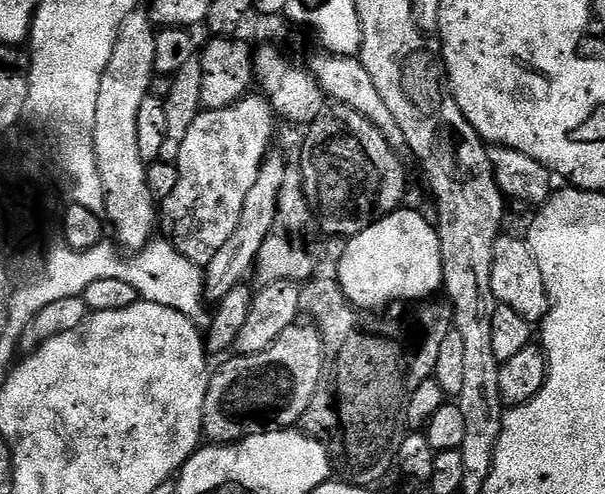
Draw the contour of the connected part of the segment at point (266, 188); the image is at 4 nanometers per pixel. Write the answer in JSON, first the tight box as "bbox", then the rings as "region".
{"bbox":[204,153,290,304],"region":[[[277,153],[269,154],[265,159],[262,169],[258,175],[258,181],[254,181],[254,189],[250,189],[249,196],[246,197],[246,206],[242,208],[242,221],[238,221],[238,229],[234,229],[234,234],[230,236],[230,241],[214,253],[214,261],[210,261],[204,267],[204,298],[209,304],[220,303],[230,289],[241,286],[241,283],[256,266],[258,249],[262,249],[262,241],[266,241],[266,233],[270,233],[270,228],[274,226],[274,217],[278,213],[278,192],[282,189],[282,181],[286,181],[286,173],[290,170],[289,164],[284,164],[284,159]]]}

